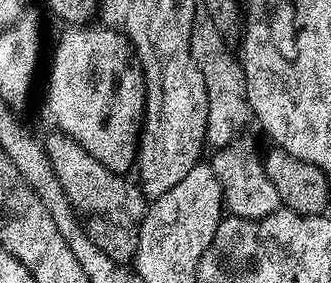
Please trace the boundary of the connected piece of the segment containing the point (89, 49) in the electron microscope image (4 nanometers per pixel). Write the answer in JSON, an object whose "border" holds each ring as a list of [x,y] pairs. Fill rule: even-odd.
{"border":[[[77,25],[72,29],[65,29],[65,32],[57,39],[57,44],[53,47],[53,56],[49,59],[49,80],[45,83],[45,107],[49,110],[49,115],[54,119],[56,130],[64,135],[69,135],[78,145],[83,148],[88,155],[95,157],[105,167],[110,170],[125,173],[134,166],[137,152],[139,150],[139,132],[143,127],[143,116],[145,113],[145,91],[141,82],[138,68],[131,58],[131,49],[124,38],[105,39],[105,31],[101,27],[89,27],[90,25]]]}

